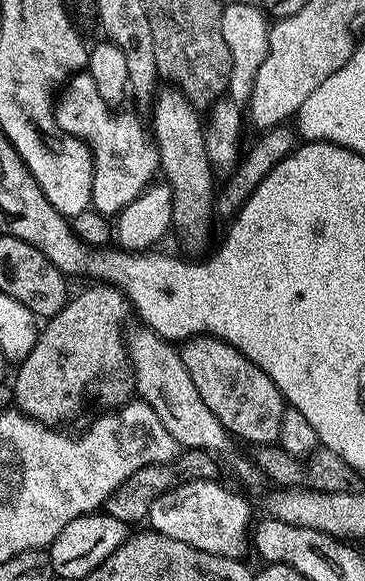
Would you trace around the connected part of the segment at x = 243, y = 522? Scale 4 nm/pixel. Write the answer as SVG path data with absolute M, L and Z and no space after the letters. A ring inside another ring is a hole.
M194 479L169 487L151 503L146 522L150 530L173 537L173 541L185 541L185 545L193 545L193 549L230 559L246 556L249 532L253 527L250 505L237 492L222 487L215 479Z

